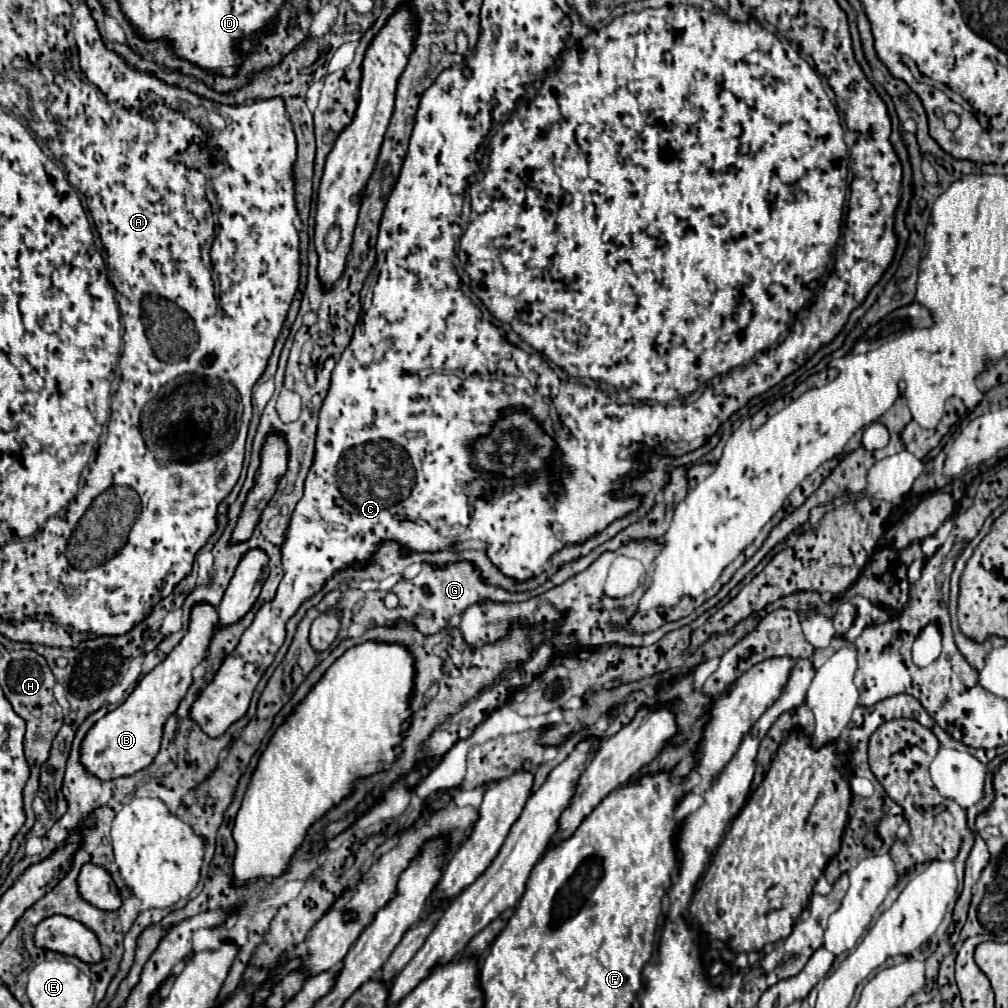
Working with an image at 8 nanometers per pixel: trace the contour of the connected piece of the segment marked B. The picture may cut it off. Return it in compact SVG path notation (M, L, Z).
M196 605L190 615L190 627L180 645L160 665L156 665L148 675L144 675L132 695L118 709L104 715L90 729L90 733L82 741L80 753L80 761L90 773L102 779L128 777L154 761L160 749L164 723L178 709L188 687L192 685L192 669L206 657L210 639L216 629L216 621L218 615L212 605Z

